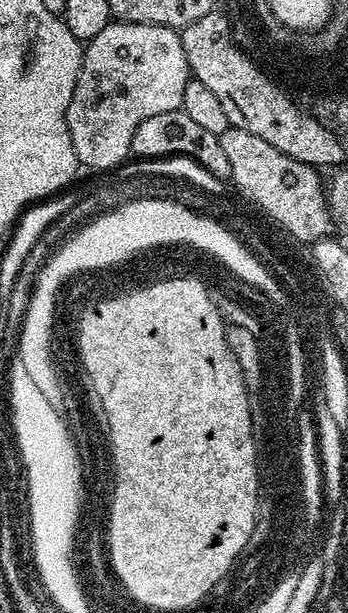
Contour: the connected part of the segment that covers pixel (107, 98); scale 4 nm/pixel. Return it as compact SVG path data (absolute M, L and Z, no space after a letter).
M110 21L99 36L84 43L79 80L71 96L71 104L67 104L65 119L78 163L89 170L117 170L130 157L131 136L135 136L135 128L151 116L180 110L183 92L187 92L190 80L187 52L183 52L178 31L159 24Z

